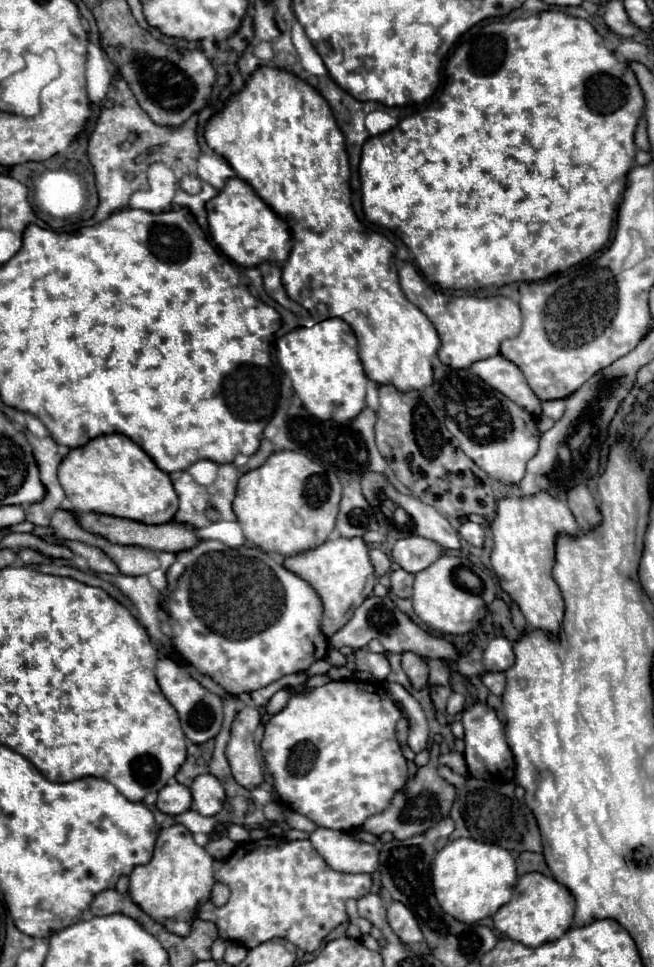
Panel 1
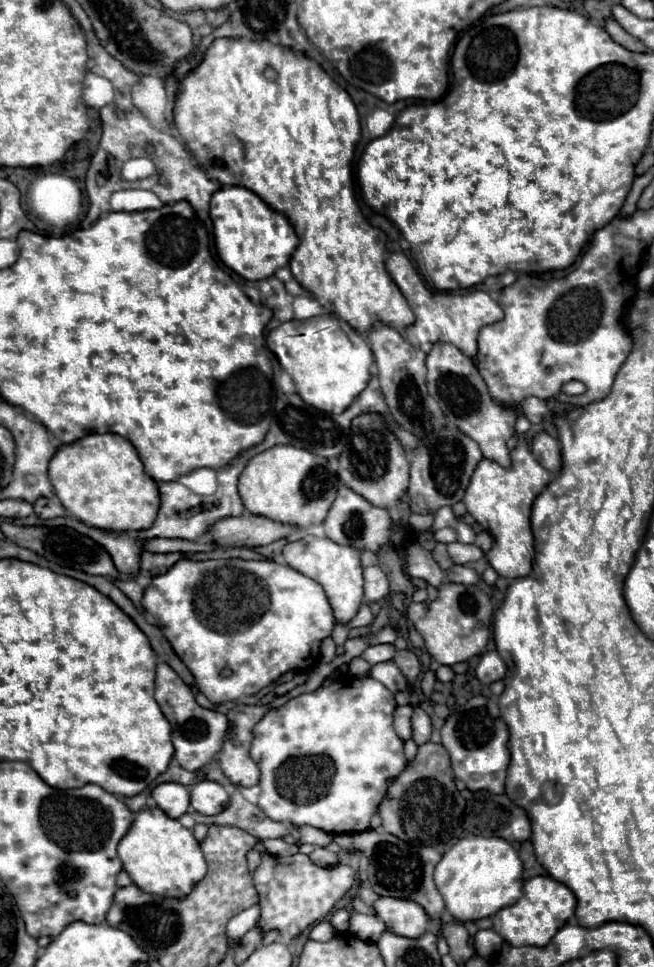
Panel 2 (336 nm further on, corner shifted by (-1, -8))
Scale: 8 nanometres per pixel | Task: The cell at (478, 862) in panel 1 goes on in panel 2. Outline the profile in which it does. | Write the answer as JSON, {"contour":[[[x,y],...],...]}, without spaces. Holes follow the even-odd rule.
{"contour":[[[469,836],[451,846],[435,866],[435,884],[445,900],[447,912],[459,920],[481,920],[505,906],[515,904],[523,890],[523,866],[509,842],[503,838]]]}

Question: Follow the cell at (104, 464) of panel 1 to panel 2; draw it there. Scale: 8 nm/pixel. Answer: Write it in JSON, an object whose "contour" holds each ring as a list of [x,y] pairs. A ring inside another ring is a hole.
{"contour":[[[87,434],[81,440],[61,446],[57,454],[49,462],[49,480],[55,488],[57,498],[63,502],[69,516],[81,520],[87,526],[95,526],[101,530],[129,532],[129,530],[147,530],[155,522],[159,512],[159,490],[155,480],[151,480],[145,470],[139,454],[133,444],[119,434]]]}

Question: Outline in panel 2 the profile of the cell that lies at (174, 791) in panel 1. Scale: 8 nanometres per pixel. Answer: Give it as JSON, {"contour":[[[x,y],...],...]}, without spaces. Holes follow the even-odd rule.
{"contour":[[[159,784],[157,788],[153,788],[151,796],[169,818],[179,818],[189,808],[189,788],[185,788],[183,784]]]}

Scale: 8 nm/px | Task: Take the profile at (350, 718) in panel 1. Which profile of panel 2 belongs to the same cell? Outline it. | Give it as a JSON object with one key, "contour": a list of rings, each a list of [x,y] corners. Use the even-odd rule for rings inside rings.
{"contour":[[[365,676],[365,678],[339,678],[335,682],[331,682],[329,686],[321,686],[317,688],[315,692],[309,692],[309,694],[301,694],[297,698],[291,698],[285,706],[281,708],[273,708],[269,710],[259,722],[257,726],[253,728],[253,744],[251,744],[251,758],[253,762],[259,766],[261,770],[261,796],[259,796],[259,808],[263,808],[263,812],[271,818],[271,820],[277,820],[277,822],[289,822],[289,824],[295,824],[295,826],[301,826],[301,824],[309,824],[309,826],[315,826],[319,830],[325,830],[329,834],[347,834],[347,832],[363,832],[369,828],[369,822],[371,822],[371,816],[377,812],[379,804],[383,802],[383,796],[387,794],[387,782],[395,776],[399,776],[399,772],[403,772],[403,768],[407,766],[407,760],[405,760],[405,754],[403,754],[403,740],[395,734],[395,728],[393,728],[393,712],[395,712],[395,698],[393,694],[383,686],[379,684],[379,680],[371,678],[371,676]],[[329,758],[335,766],[335,772],[329,772]]]}

